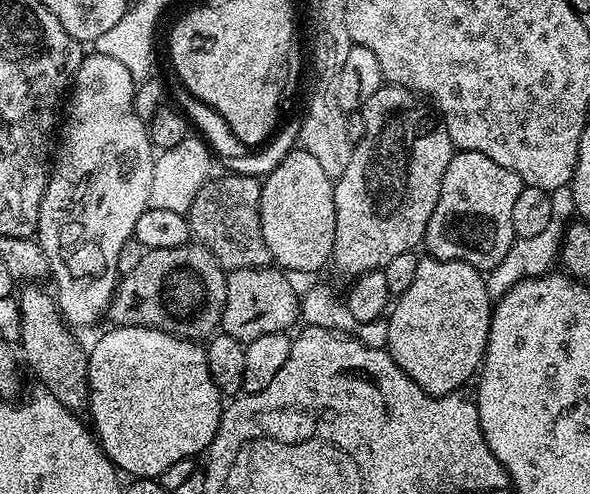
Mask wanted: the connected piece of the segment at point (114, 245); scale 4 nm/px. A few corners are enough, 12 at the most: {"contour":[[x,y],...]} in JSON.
{"contour":[[85,55],[39,204],[60,313],[107,313],[155,159],[122,62]]}

